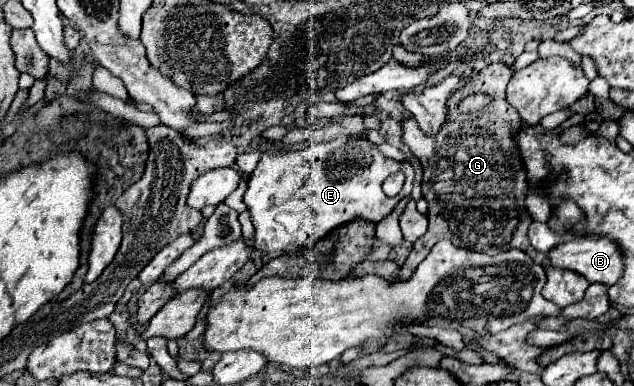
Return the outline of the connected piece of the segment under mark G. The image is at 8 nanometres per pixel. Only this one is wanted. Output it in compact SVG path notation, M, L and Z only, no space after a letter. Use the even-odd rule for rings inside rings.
M491 64L479 72L471 84L449 98L449 118L435 138L429 138L413 118L403 122L403 142L423 164L423 198L429 204L429 228L413 244L399 280L409 280L413 276L415 268L437 240L451 240L455 246L477 252L489 252L489 248L531 250L527 238L531 216L525 208L525 168L513 140L515 130L523 124L517 110L513 110L505 100L509 78L511 70L505 64ZM471 94L487 94L493 102L477 112L461 114L457 104L463 96Z

